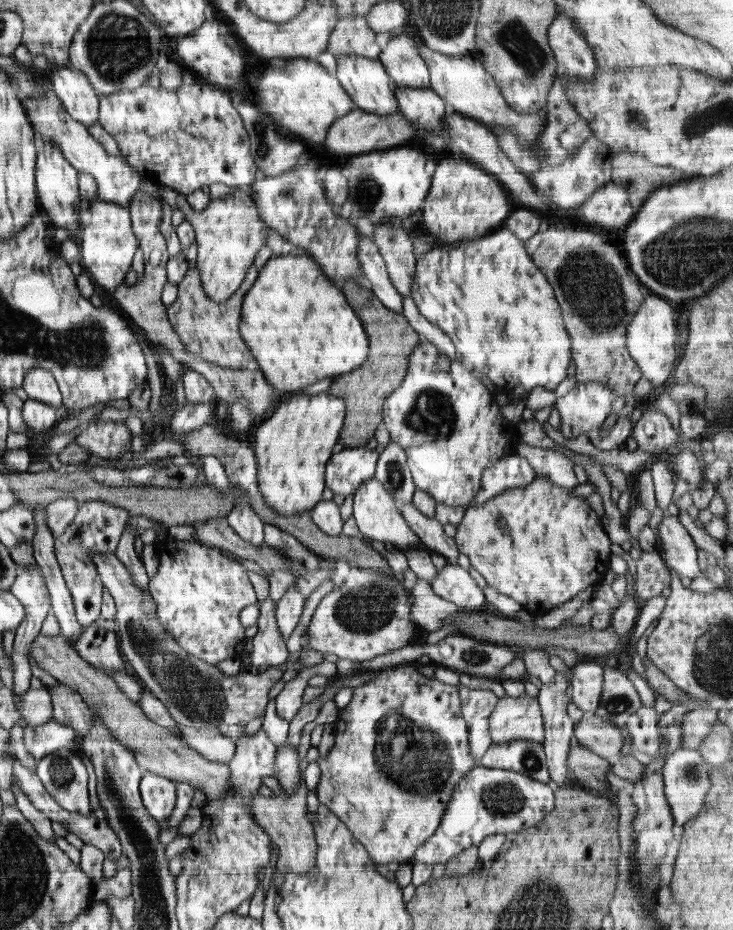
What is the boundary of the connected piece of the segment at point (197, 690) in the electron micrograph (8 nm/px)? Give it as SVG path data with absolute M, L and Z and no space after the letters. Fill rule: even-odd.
M93 552L93 561L97 566L97 571L99 572L101 583L105 588L108 589L108 592L113 596L115 607L116 607L116 625L118 626L115 633L117 634L117 639L119 640L119 649L121 655L123 656L123 660L128 664L128 668L132 671L133 675L140 681L140 683L156 697L162 704L168 709L170 716L177 722L177 724L183 724L184 726L190 726L192 728L204 728L207 726L220 726L220 724L240 724L240 722L249 723L254 719L262 719L265 717L265 708L269 703L270 697L268 696L268 691L274 685L276 685L282 678L284 672L287 670L288 666L291 663L289 658L284 664L279 666L271 666L270 668L265 668L257 671L245 671L240 672L238 675L230 676L222 674L218 670L218 667L214 665L208 664L204 662L204 660L200 660L200 658L191 655L189 652L186 652L184 647L181 647L178 644L178 641L160 624L160 620L158 620L157 616L157 604L154 602L152 595L150 594L149 589L141 589L132 578L132 575L129 573L129 570L116 558L115 553L107 552L106 554L99 554L99 552Z

